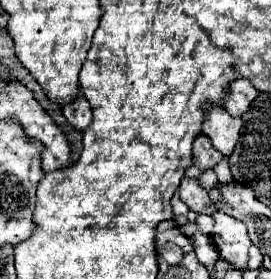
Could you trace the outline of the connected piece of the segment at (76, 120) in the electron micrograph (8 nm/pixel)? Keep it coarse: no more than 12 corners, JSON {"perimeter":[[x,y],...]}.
{"perimeter":[[80,94],[62,108],[76,130],[86,130],[92,122],[88,100]]}

